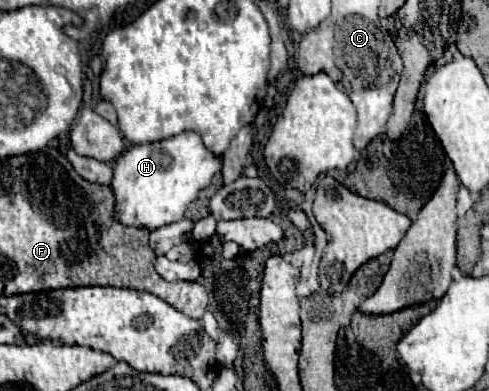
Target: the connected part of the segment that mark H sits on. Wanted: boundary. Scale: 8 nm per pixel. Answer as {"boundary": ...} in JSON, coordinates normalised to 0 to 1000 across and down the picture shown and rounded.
{"boundary":[[[376,335],[368,345],[356,345],[335,361],[299,366],[299,371],[274,371],[258,391],[241,402],[241,422],[233,422],[233,458],[229,458],[229,488],[237,504],[237,560],[258,575],[274,581],[299,581],[299,586],[323,586],[360,565],[376,560],[376,540],[384,524],[405,504],[405,494],[429,473],[434,453],[450,437],[450,407],[425,386],[397,335]]]}

